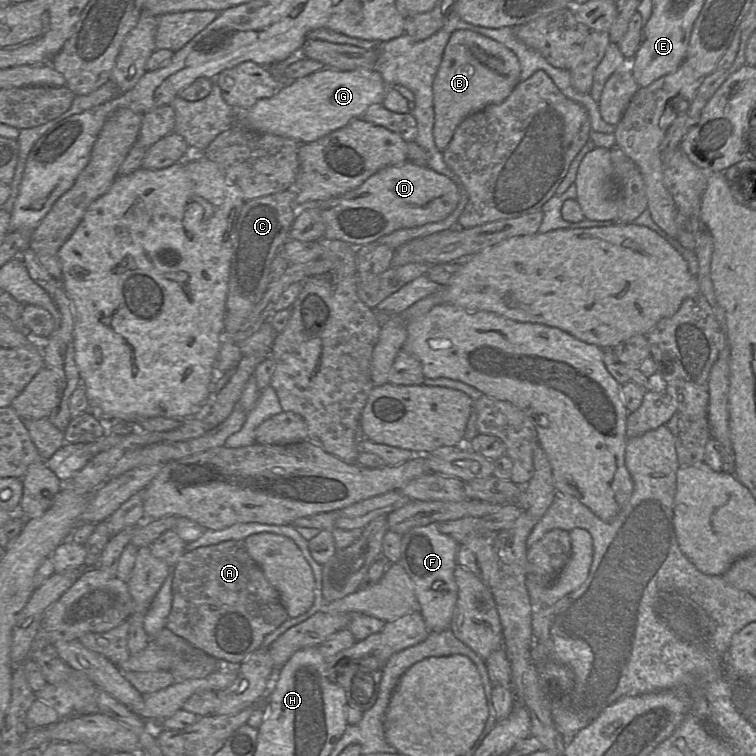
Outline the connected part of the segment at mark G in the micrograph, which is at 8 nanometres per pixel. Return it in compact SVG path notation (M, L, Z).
M325 68L280 86L272 97L260 99L251 107L233 108L234 120L235 123L260 133L289 138L299 143L310 143L345 126L353 118L361 117L371 105L381 104L387 90L388 85L375 70L342 71Z

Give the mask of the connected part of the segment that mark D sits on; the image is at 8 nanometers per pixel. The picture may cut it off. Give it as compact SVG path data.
M411 161L387 166L370 176L359 187L335 198L307 203L293 221L289 239L302 242L321 240L323 237L344 241L353 247L364 246L402 228L412 228L444 220L457 207L460 194L457 185L428 165L419 166Z

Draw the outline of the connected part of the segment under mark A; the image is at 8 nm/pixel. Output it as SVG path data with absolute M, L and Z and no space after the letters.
M226 540L186 551L173 567L172 608L165 627L224 665L238 666L262 646L265 636L289 618L278 591L248 554L244 540Z

